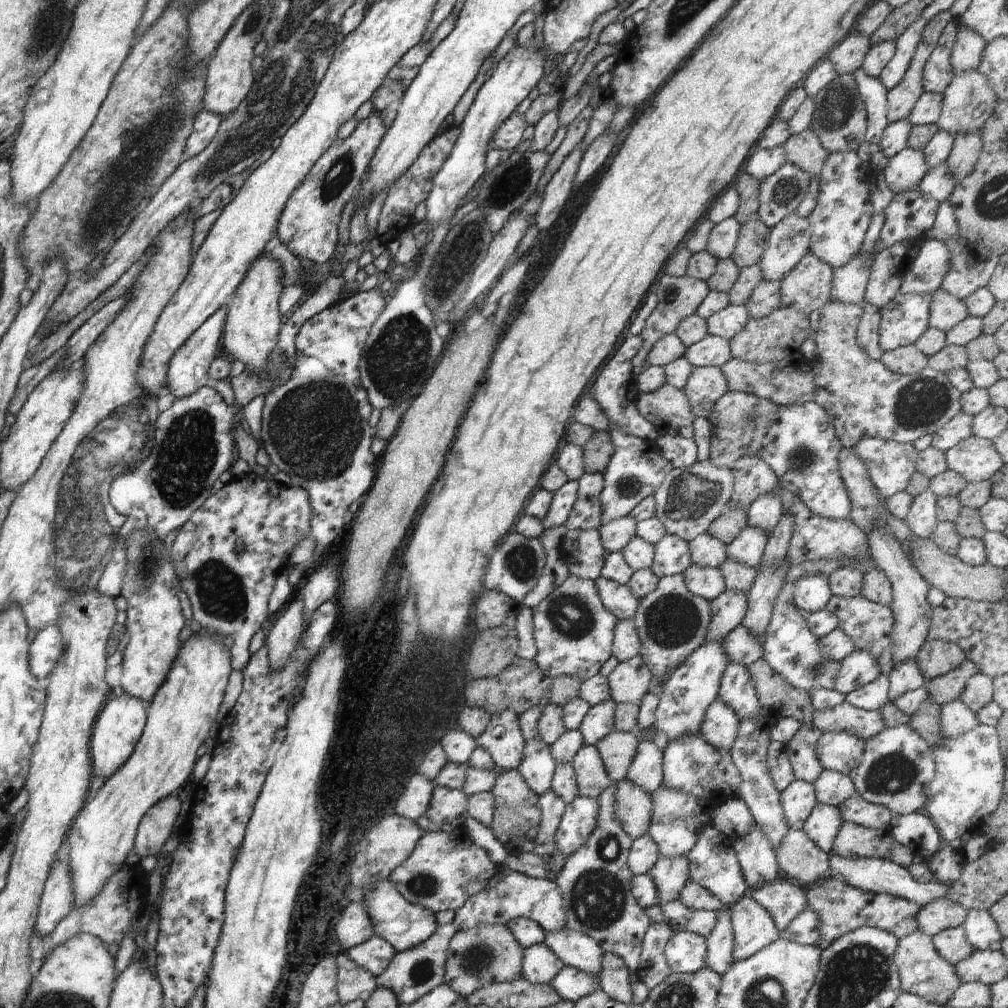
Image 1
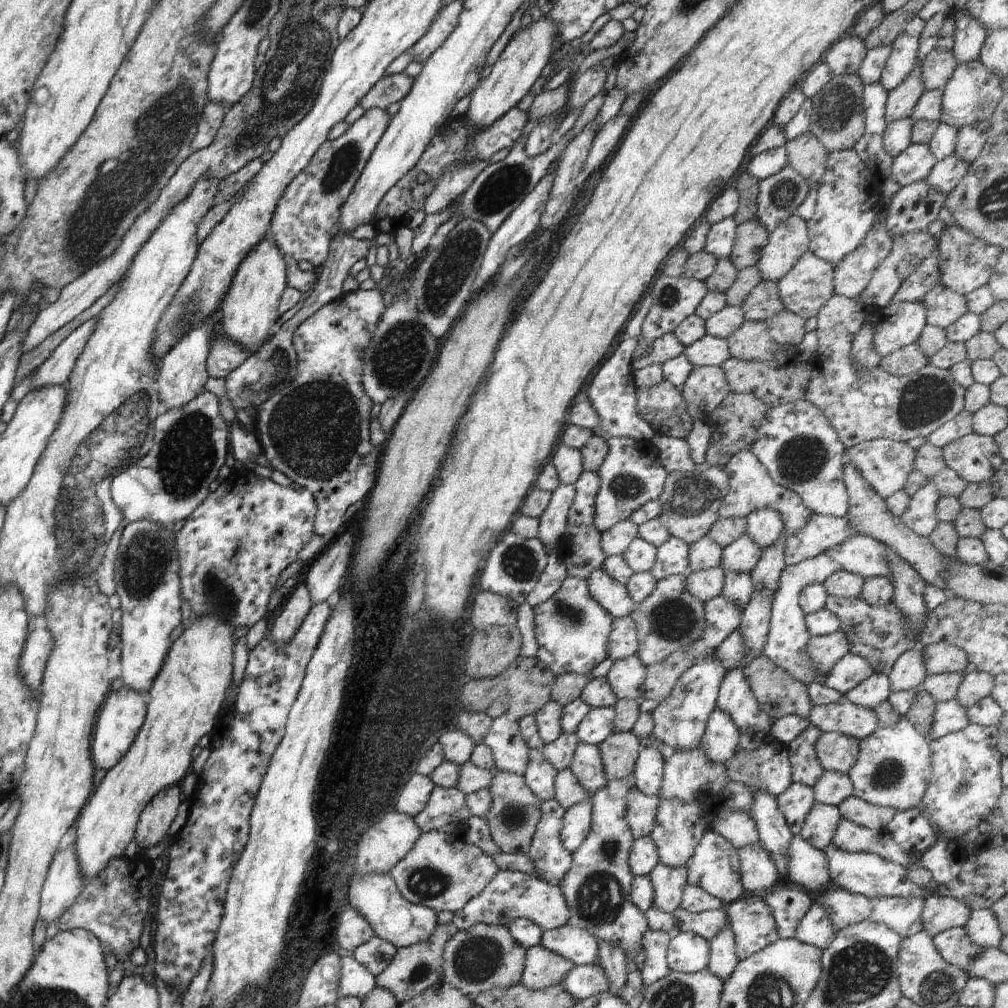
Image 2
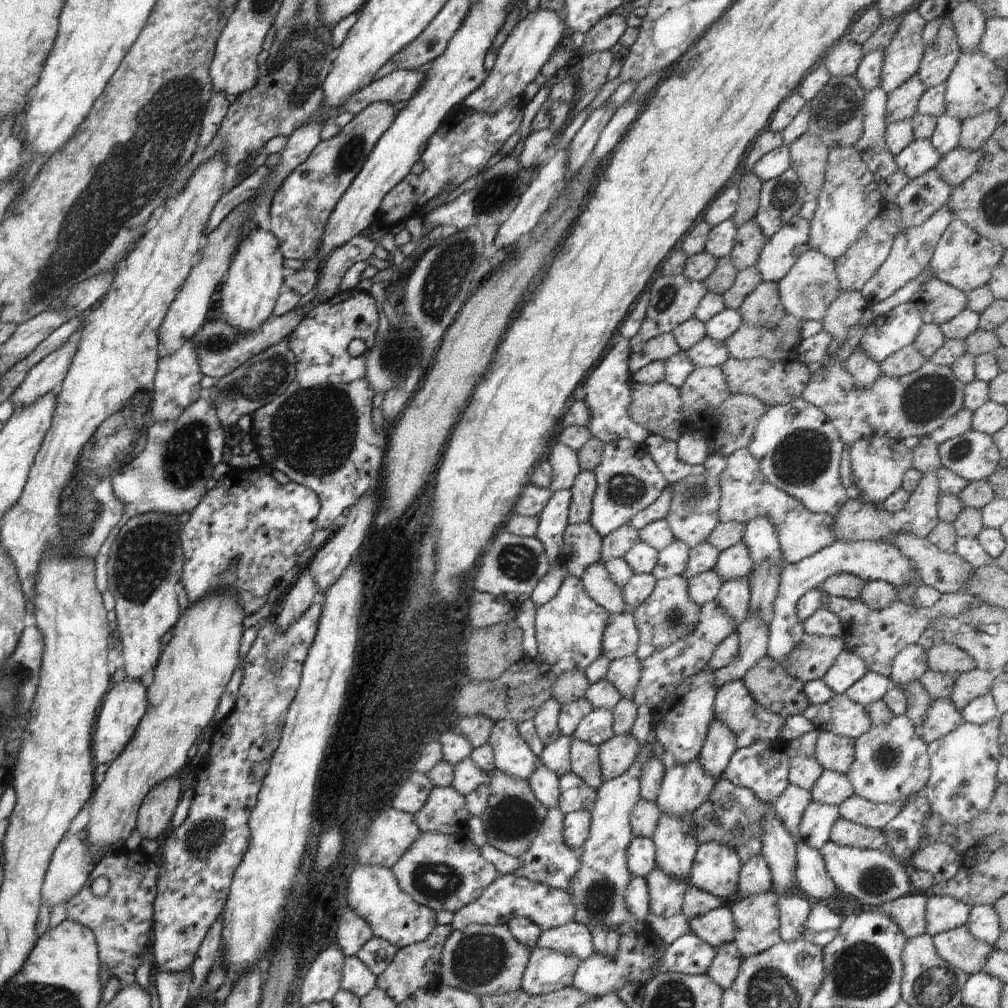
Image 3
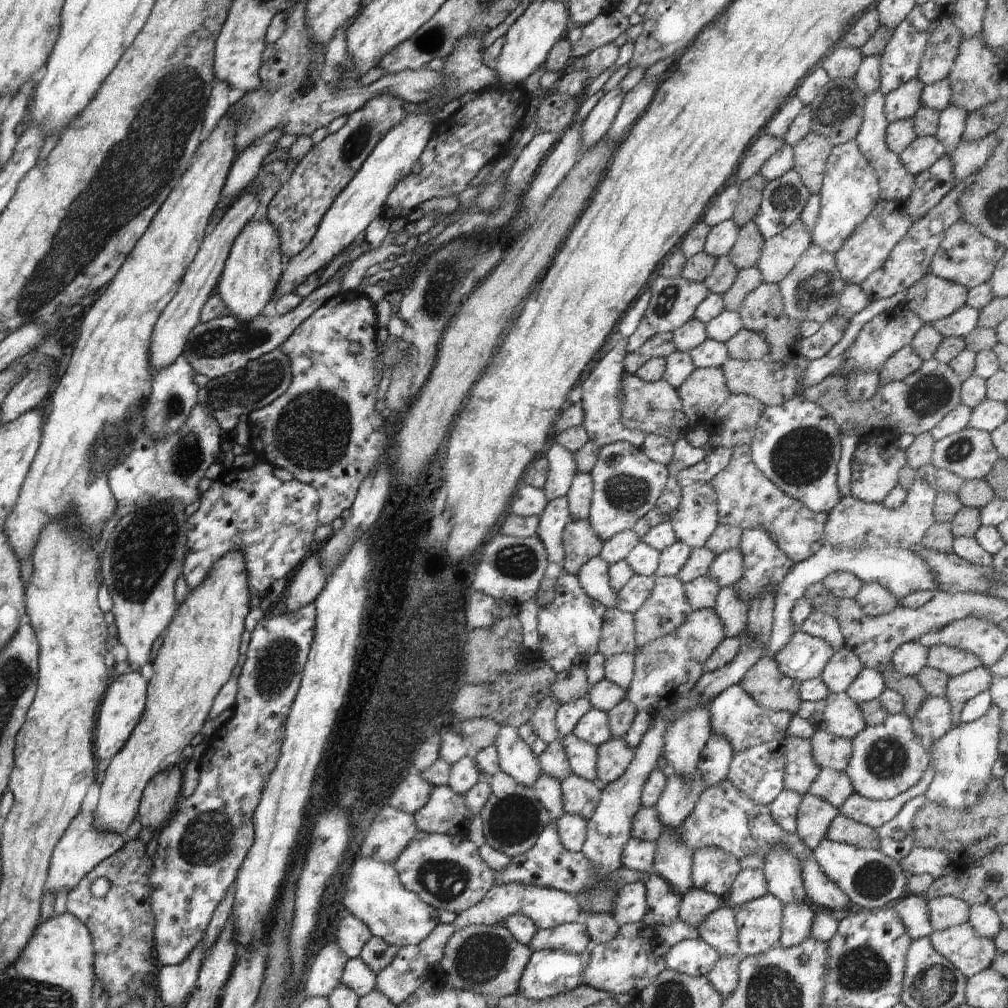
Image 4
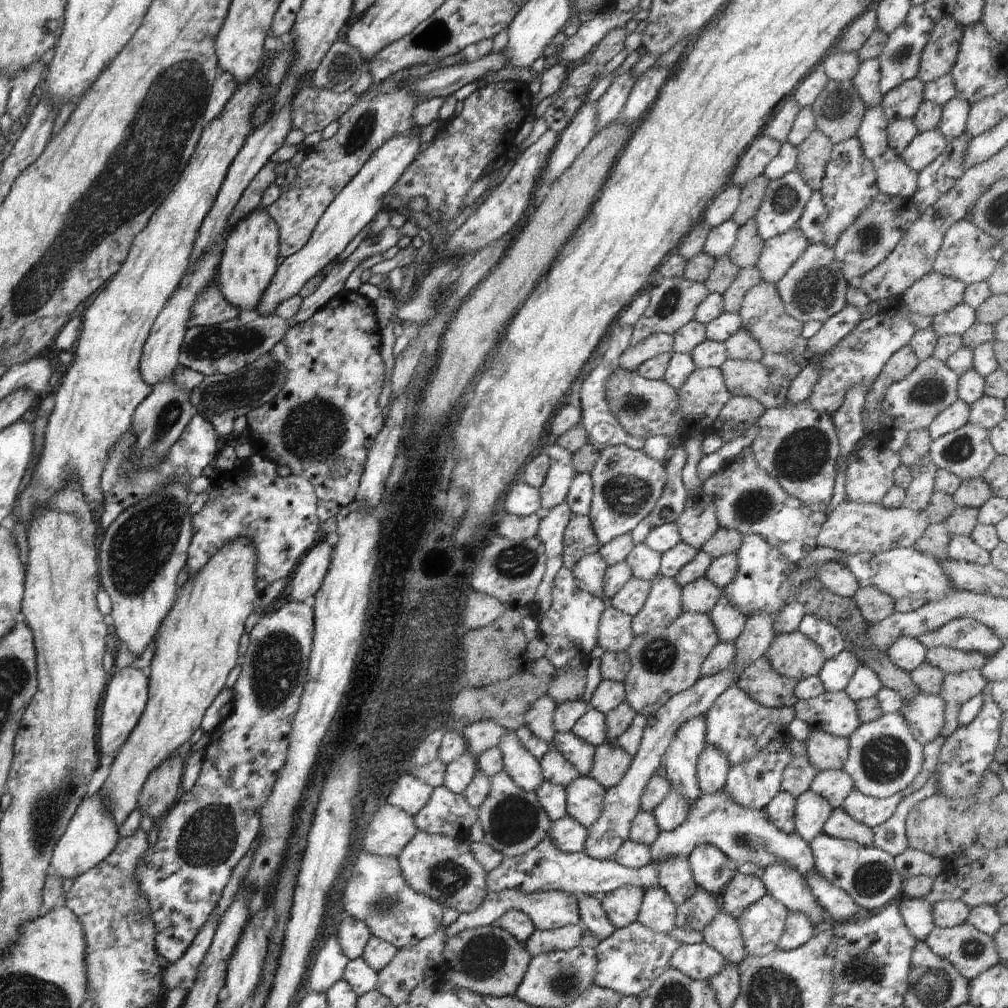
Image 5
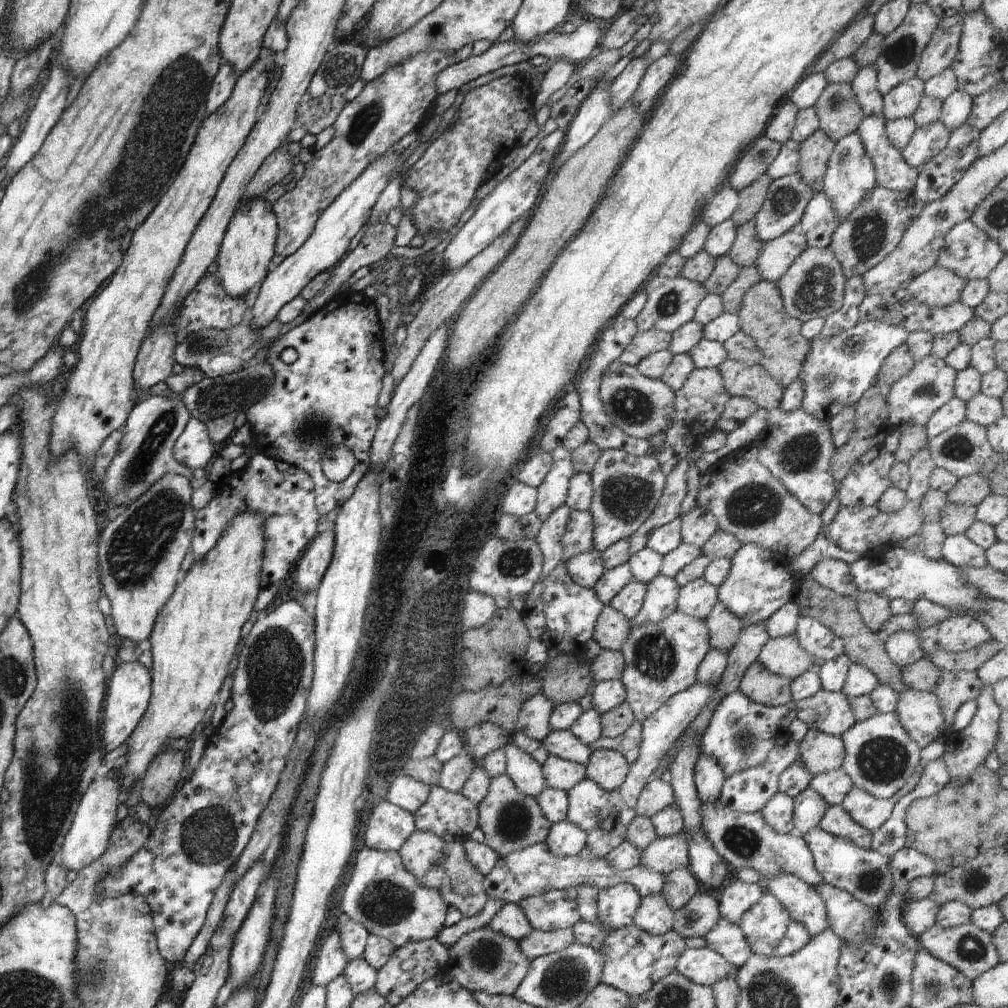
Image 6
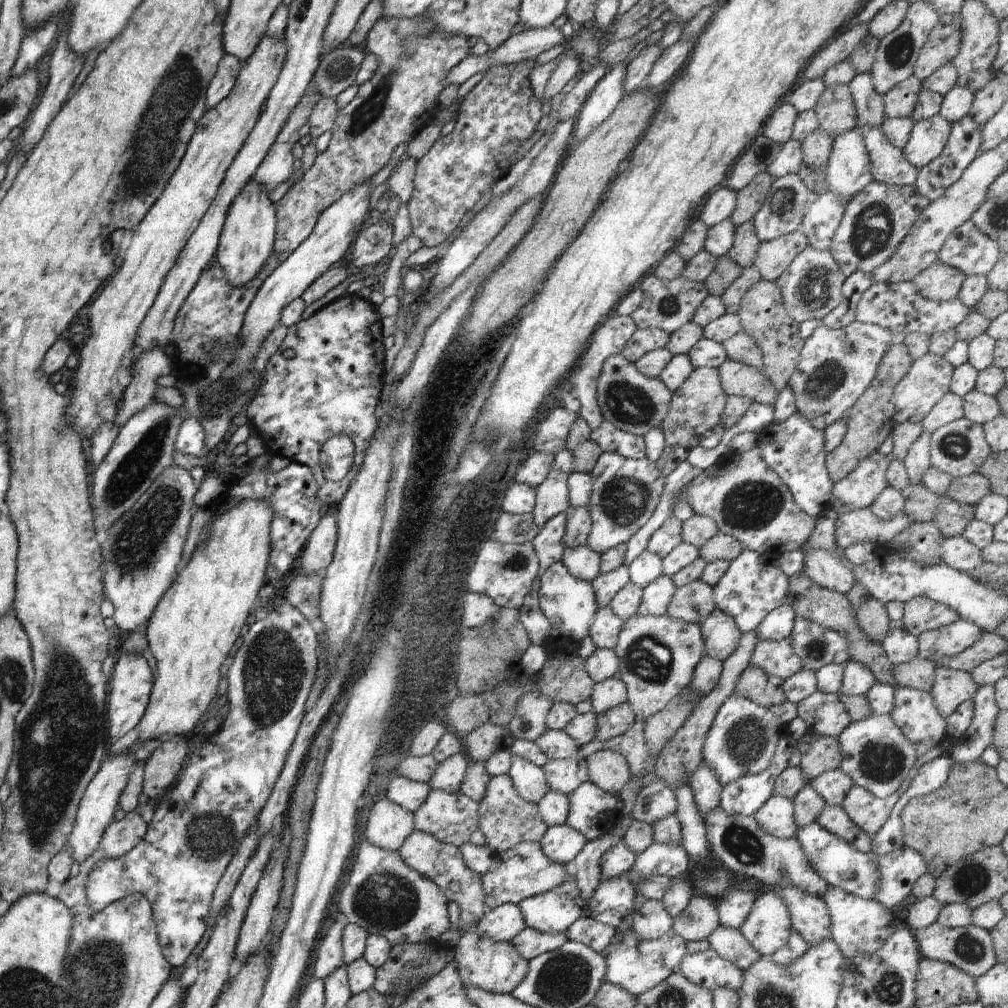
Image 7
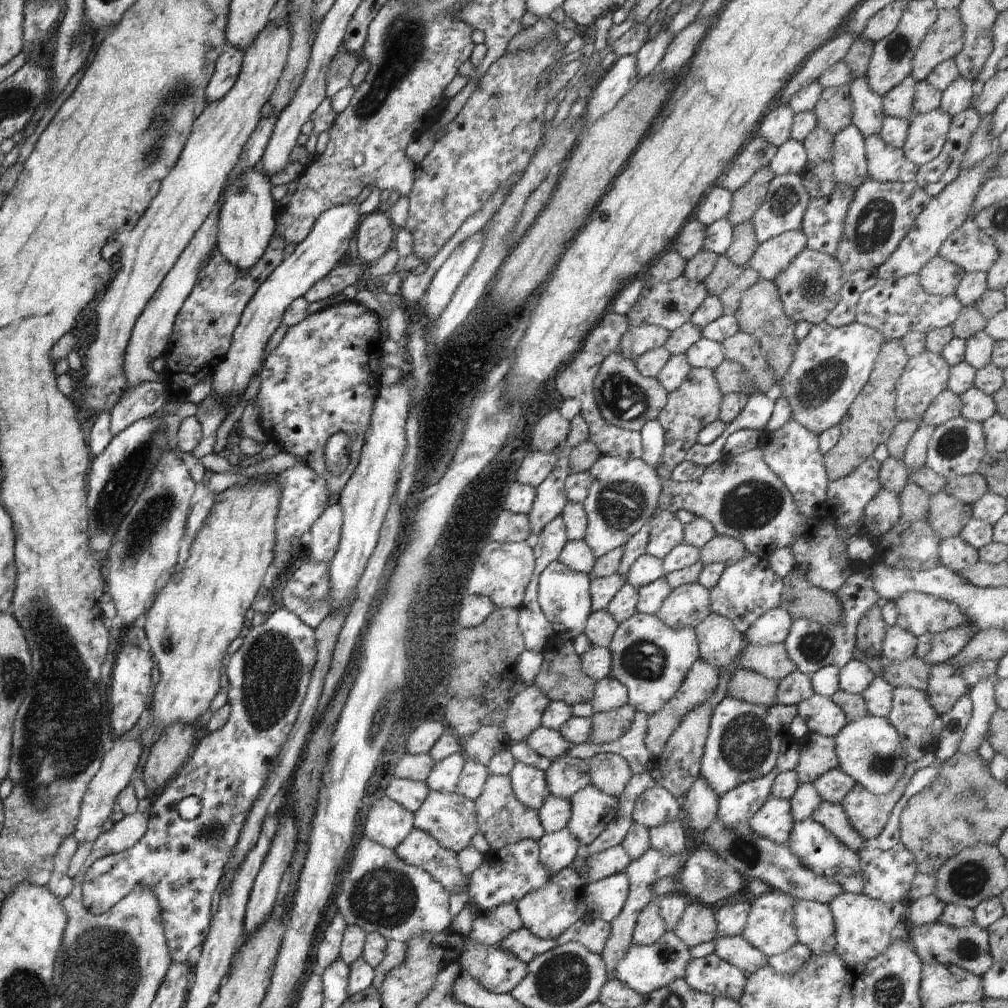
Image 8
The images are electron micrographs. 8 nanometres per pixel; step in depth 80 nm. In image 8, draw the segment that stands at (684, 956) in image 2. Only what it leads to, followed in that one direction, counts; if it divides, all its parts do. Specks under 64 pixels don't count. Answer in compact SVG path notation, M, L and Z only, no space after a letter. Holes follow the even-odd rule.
M715 953L704 958L690 958L683 980L690 988L716 996L728 996L739 1001L744 993L748 976L736 966L719 958Z

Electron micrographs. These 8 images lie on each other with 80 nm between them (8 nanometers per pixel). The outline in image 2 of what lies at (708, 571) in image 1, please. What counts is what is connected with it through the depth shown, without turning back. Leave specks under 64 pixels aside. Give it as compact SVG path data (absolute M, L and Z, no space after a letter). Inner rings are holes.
M720 567L691 572L687 576L687 591L700 602L705 603L720 596L724 577L725 572Z

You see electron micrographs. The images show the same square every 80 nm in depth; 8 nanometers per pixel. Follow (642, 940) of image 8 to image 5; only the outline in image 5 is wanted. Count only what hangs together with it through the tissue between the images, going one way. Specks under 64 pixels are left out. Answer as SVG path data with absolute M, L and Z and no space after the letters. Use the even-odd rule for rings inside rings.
M658 884L644 893L637 922L657 933L666 934L677 925L677 909L668 893Z

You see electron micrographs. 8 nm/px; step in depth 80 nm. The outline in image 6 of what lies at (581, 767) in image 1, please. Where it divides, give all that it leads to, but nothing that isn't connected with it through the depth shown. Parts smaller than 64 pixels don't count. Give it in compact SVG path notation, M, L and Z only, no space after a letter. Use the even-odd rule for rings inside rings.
M569 730L550 731L542 741L547 753L561 759L574 761L584 766L590 760L591 748L576 738Z

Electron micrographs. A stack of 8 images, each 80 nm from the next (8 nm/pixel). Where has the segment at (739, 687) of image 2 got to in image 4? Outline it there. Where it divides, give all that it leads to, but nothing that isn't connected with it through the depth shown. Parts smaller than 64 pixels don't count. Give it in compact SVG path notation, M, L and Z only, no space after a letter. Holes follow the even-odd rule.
M740 683L723 690L708 706L710 713L711 732L722 735L732 747L733 756L749 748L768 741L783 740L787 736L792 714L786 711L775 711L758 706Z

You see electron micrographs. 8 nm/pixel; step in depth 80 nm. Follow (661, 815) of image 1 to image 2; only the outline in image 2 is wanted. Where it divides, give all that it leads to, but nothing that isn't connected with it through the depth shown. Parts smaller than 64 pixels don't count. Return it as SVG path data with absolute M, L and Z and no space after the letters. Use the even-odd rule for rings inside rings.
M659 799L656 822L649 834L657 848L658 860L670 868L685 867L694 856L697 844L710 828L710 817L706 816L702 805L679 800Z

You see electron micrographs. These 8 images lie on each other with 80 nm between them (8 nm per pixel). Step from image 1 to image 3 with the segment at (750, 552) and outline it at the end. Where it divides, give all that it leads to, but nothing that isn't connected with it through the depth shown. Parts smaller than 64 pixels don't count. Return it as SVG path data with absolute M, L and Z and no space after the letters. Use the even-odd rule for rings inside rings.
M744 543L723 550L714 565L713 570L724 581L748 577L752 572L752 558Z

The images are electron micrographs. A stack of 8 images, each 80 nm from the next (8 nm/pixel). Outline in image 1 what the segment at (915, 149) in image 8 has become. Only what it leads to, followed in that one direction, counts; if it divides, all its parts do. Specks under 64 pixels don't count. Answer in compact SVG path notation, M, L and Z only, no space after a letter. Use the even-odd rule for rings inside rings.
M907 147L892 156L882 172L889 190L898 194L918 187L928 170L924 154L920 150Z

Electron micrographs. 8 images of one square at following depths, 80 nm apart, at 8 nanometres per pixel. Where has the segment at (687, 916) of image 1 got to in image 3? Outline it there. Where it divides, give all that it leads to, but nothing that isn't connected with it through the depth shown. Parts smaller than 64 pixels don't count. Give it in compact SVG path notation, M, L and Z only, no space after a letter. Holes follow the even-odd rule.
M729 903L687 921L690 932L715 949L726 943L732 943L737 931Z

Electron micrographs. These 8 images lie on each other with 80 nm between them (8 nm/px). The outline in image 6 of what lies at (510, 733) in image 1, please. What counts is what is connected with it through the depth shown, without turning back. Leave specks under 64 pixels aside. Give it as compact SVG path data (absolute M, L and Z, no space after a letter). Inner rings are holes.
M514 742L504 746L503 751L507 762L505 773L523 795L536 799L547 787L541 765L518 749Z

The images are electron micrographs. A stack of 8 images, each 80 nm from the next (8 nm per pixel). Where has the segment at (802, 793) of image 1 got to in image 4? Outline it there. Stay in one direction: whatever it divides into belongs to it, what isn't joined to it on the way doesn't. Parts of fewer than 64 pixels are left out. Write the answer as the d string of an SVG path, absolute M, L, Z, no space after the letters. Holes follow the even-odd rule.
M784 789L770 804L775 823L788 834L797 834L797 819L802 795Z

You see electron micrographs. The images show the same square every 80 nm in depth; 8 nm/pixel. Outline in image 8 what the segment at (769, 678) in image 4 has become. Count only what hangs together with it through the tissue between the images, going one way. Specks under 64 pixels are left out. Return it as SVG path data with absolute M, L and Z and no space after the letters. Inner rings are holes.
M742 668L732 674L732 678L728 682L727 696L754 705L774 706L778 704L776 702L778 686L778 680L768 679L754 670Z

